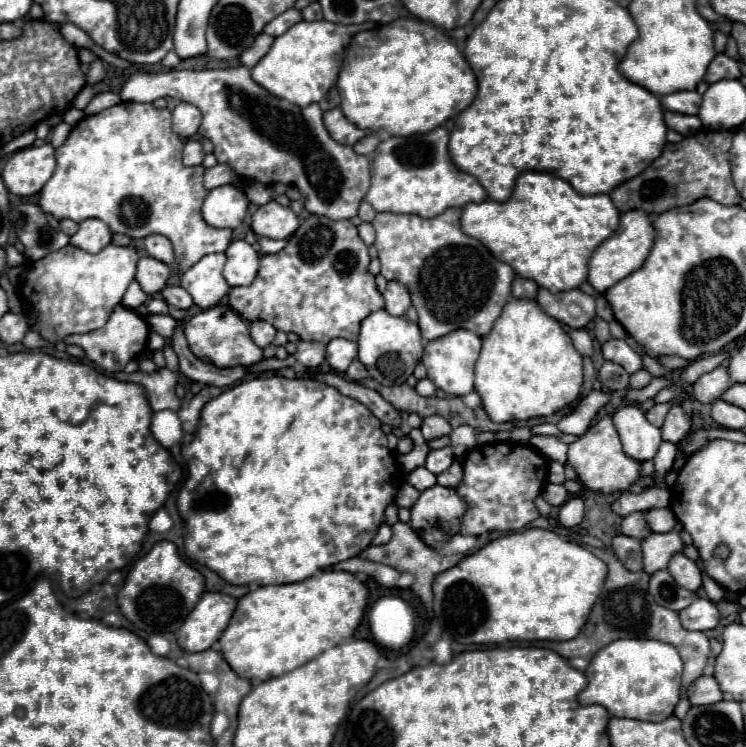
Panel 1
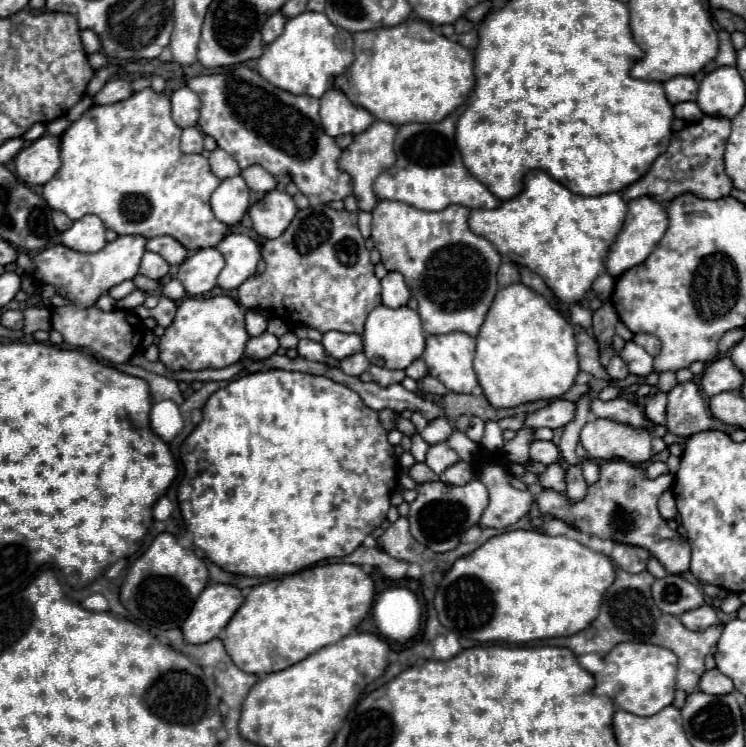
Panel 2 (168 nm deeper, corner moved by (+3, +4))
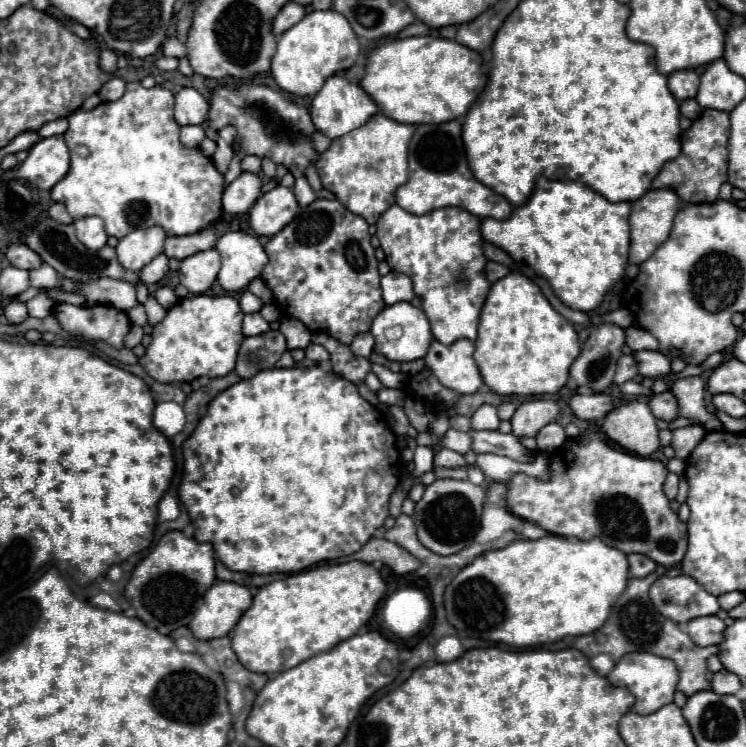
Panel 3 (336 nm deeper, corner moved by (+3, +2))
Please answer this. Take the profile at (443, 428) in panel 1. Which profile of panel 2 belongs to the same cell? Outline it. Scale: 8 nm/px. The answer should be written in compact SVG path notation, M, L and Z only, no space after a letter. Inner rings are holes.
M436 418L432 422L428 422L428 426L420 432L420 436L432 446L432 444L440 444L440 442L446 442L452 434L452 426L448 424L448 420L444 418Z

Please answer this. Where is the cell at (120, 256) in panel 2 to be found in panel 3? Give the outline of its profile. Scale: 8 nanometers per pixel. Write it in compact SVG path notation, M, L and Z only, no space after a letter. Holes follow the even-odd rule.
M158 226L146 230L134 230L118 242L116 246L118 262L122 266L128 266L128 270L132 272L140 272L154 256L162 252L164 240L166 234Z

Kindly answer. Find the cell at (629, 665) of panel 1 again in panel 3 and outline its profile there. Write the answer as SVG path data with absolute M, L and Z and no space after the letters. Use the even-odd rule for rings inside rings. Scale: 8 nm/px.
M632 652L632 654L626 654L606 678L608 678L608 682L612 682L612 686L626 686L634 694L636 702L634 702L632 710L636 714L652 714L672 702L676 684L678 684L678 670L676 670L674 662L668 658L654 656L648 652Z

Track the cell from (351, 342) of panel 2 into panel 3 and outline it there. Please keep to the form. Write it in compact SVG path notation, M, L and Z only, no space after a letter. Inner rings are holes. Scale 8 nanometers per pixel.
M370 332L358 334L358 336L352 340L352 344L350 344L352 354L356 354L356 356L364 356L364 358L368 358L368 356L372 354L372 348L374 348L374 338L372 338Z

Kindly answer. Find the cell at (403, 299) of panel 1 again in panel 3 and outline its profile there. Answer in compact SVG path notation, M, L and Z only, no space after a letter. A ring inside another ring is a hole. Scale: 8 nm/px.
M390 272L382 278L382 298L386 304L396 302L410 302L414 298L412 280L406 274Z

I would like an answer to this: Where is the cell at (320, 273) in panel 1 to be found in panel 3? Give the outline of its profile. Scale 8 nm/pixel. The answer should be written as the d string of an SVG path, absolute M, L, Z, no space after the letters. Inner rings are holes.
M314 200L286 228L270 238L264 250L270 260L262 270L262 280L274 292L278 306L286 306L286 314L300 320L312 332L326 332L342 344L350 344L358 332L370 330L374 316L384 308L384 300L380 300L378 260L370 244L368 224L338 200Z

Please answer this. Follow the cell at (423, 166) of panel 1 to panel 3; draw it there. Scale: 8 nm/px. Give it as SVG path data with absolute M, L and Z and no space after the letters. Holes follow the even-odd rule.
M450 120L444 124L420 124L410 140L410 178L396 190L396 204L410 214L426 214L430 210L458 206L468 210L478 218L498 218L510 216L512 206L506 198L478 182L464 158L464 144L460 138L460 120Z

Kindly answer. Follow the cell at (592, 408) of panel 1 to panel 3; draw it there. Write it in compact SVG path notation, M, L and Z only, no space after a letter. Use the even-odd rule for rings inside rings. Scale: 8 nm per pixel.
M530 400L518 406L512 416L512 434L516 438L534 438L540 428L556 422L560 416L560 406L554 400Z

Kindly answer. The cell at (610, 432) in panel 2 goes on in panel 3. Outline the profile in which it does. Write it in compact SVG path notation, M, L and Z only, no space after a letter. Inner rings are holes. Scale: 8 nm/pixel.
M632 400L618 406L604 418L600 430L620 448L642 458L648 458L660 446L656 418L646 402Z

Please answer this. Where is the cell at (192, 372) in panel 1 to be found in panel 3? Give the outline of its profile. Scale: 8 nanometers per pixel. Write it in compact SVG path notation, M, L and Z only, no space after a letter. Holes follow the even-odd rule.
M160 286L160 288L154 292L154 298L156 298L156 300L158 300L158 304L160 304L162 308L166 308L166 310L170 310L170 308L178 302L178 298L176 298L174 290L172 290L172 288L168 288L168 286Z

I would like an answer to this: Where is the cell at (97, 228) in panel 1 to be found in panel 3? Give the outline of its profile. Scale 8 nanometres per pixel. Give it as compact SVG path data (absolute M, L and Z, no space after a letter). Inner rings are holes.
M98 216L78 218L74 220L74 228L76 228L76 236L80 238L80 242L88 246L90 250L100 250L106 246L108 234L104 230L104 222Z

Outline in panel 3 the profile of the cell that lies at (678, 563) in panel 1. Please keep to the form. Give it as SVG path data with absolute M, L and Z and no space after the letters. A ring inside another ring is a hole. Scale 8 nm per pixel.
M592 432L588 436L566 440L564 446L552 454L550 470L552 478L548 482L540 482L526 474L512 476L512 480L508 482L506 504L514 516L536 522L544 530L558 536L576 536L580 540L600 538L606 546L618 548L624 554L644 554L666 568L672 568L682 562L688 550L688 532L686 524L678 520L678 514L672 512L670 502L662 492L662 484L668 476L668 470L662 462L640 458L630 452L620 452L600 432Z

